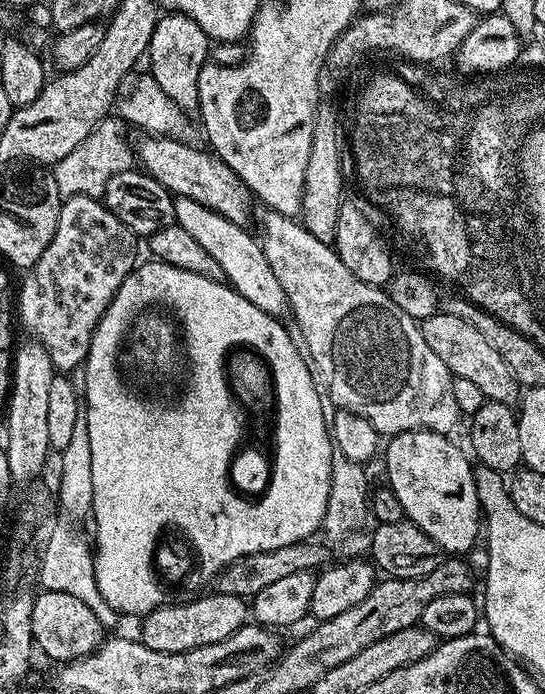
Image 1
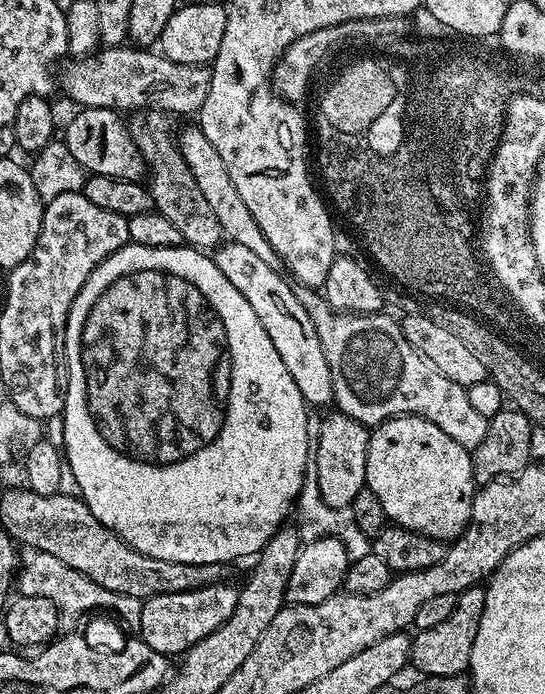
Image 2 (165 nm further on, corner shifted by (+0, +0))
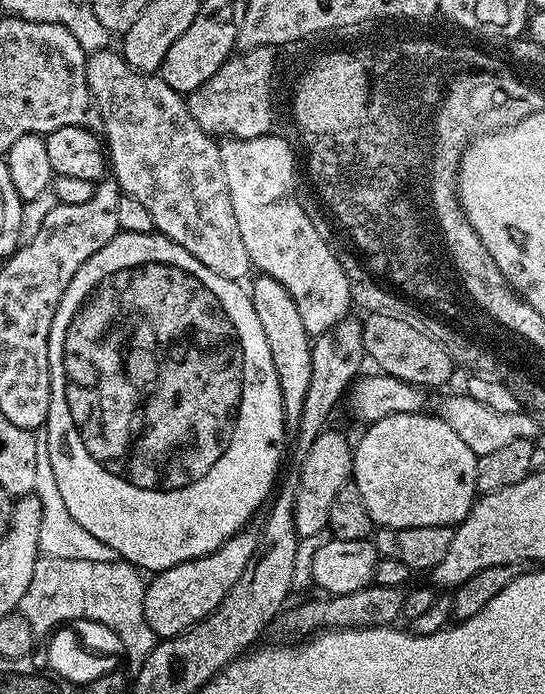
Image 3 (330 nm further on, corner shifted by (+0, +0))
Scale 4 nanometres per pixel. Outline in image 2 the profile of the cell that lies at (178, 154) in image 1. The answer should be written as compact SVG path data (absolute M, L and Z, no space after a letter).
M81 107L76 117L68 124L62 135L62 141L70 154L85 173L94 176L109 176L119 180L143 181L146 176L146 165L138 146L134 142L129 125L110 109Z

